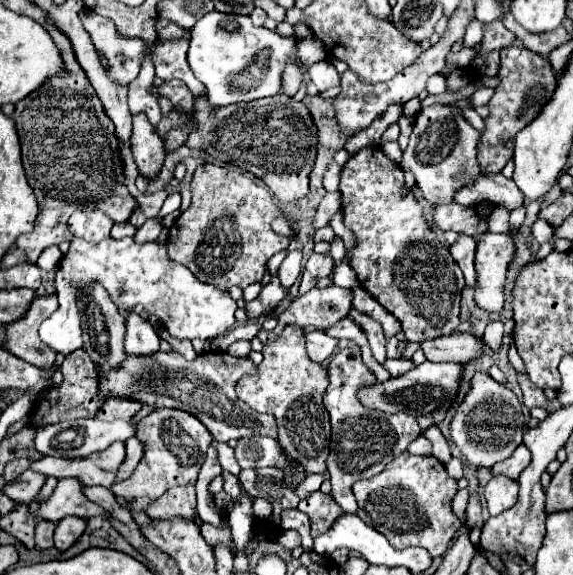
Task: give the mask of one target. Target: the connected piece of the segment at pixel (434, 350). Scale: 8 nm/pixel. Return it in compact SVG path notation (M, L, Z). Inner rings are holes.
M453 333L449 337L437 337L423 341L421 349L429 361L453 361L467 363L481 353L481 345L469 333Z

